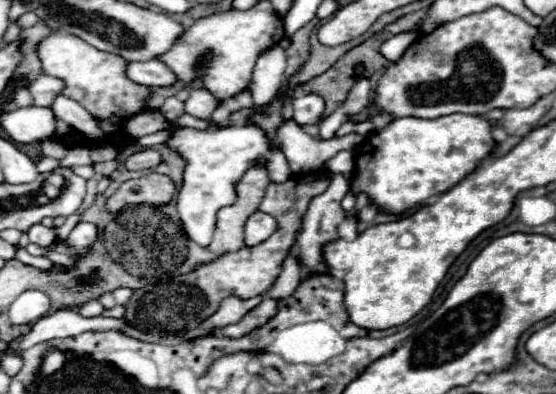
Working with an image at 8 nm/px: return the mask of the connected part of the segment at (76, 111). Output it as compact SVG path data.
M58 95L52 103L52 109L60 119L68 121L72 127L86 133L88 137L102 137L102 131L100 131L96 119L80 103L76 103L64 95Z

